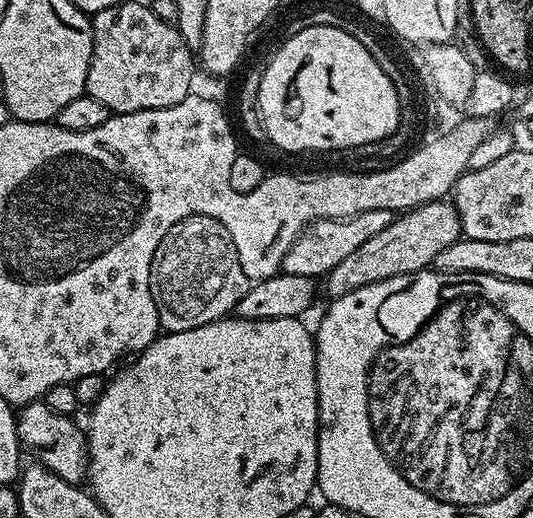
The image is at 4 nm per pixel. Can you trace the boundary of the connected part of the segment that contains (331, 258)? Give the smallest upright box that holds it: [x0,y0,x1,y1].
[281,210,393,279]

